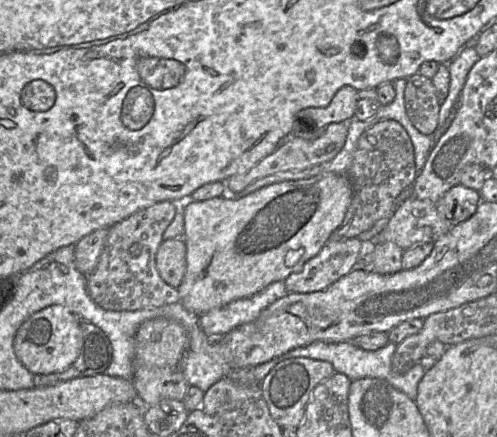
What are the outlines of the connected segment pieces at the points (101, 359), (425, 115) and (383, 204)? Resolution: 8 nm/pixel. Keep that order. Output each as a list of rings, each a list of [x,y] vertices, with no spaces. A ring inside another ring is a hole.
[[[81,322],[80,329],[82,348],[76,361],[62,372],[34,375],[35,387],[54,386],[60,382],[106,373],[113,357],[110,339],[101,328],[90,322]]]
[[[419,73],[407,78],[404,104],[414,127],[424,135],[431,135],[437,127],[440,107],[432,80]]]
[[[382,120],[366,129],[357,140],[347,174],[352,187],[351,202],[342,223],[331,233],[328,241],[355,238],[377,221],[391,216],[396,197],[414,183],[417,174],[412,142],[401,124],[395,120]]]

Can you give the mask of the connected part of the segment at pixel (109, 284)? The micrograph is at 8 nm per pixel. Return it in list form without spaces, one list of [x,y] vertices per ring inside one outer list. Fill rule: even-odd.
[[[171,201],[158,202],[110,227],[98,265],[91,275],[86,276],[87,290],[95,303],[106,310],[136,311],[180,302],[178,290],[165,283],[156,268],[156,253],[178,206]],[[133,244],[140,247],[138,256],[129,252]]]

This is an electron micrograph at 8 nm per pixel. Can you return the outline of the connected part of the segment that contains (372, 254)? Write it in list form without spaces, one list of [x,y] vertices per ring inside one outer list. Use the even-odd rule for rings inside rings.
[[[388,241],[366,245],[360,266],[380,274],[394,274],[402,270],[403,249],[394,242]]]

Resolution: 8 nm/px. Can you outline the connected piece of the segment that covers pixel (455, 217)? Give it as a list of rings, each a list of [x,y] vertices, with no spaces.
[[[457,184],[435,203],[435,207],[450,225],[456,226],[470,218],[481,201],[479,192]]]

